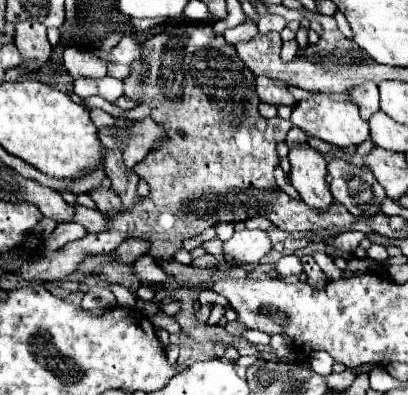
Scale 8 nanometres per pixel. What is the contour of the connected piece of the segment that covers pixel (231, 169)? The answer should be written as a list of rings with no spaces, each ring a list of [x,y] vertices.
[[[211,26],[201,28],[183,28],[183,30],[167,30],[167,42],[145,42],[145,56],[131,64],[131,74],[125,80],[125,96],[137,98],[143,104],[151,106],[151,118],[157,124],[165,126],[169,132],[169,140],[155,148],[137,168],[133,170],[139,178],[149,184],[149,200],[153,202],[153,216],[147,212],[145,220],[139,218],[149,206],[137,204],[137,208],[129,210],[129,220],[109,220],[107,230],[97,234],[87,234],[81,240],[69,242],[59,250],[41,250],[31,260],[23,262],[17,274],[25,280],[57,280],[71,272],[75,272],[77,264],[81,264],[87,256],[97,254],[111,254],[129,238],[141,238],[149,242],[149,256],[159,260],[169,260],[175,250],[181,248],[185,238],[193,238],[215,226],[219,222],[243,222],[255,216],[269,218],[277,228],[297,234],[297,232],[317,232],[317,230],[335,230],[341,226],[351,226],[361,220],[361,216],[353,216],[343,208],[343,204],[335,202],[329,210],[317,210],[307,206],[301,198],[291,198],[283,190],[277,188],[273,170],[279,164],[275,144],[277,138],[285,138],[291,128],[291,122],[281,124],[281,128],[269,128],[267,120],[257,110],[259,98],[255,92],[255,76],[241,64],[235,48],[225,42],[223,36],[217,36]]]

